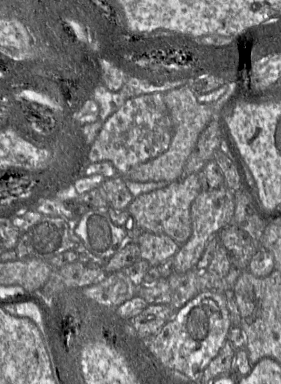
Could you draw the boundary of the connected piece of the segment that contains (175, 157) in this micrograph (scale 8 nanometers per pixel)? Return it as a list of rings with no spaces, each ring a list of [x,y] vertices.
[[[188,85],[164,93],[164,102],[172,123],[172,139],[168,149],[159,156],[133,166],[124,177],[135,182],[173,182],[180,178],[183,167],[194,150],[201,132],[213,119],[212,104],[199,103]]]

